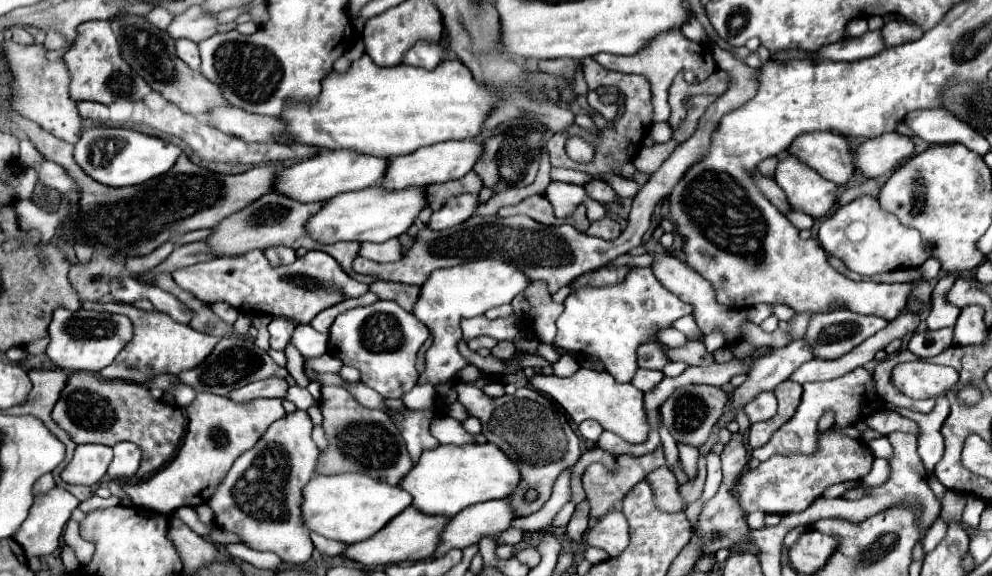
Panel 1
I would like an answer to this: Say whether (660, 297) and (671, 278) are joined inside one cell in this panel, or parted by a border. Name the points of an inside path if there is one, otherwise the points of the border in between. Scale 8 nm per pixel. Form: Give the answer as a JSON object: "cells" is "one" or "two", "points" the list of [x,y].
{"cells":"two","points":[[651,268],[655,277],[671,293],[677,295],[681,301],[690,303],[693,306],[692,315]]}

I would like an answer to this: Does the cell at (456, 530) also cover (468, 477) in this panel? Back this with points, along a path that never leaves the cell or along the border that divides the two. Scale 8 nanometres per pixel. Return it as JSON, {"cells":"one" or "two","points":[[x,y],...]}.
{"cells":"two","points":[[450,518],[471,505],[508,498]]}

